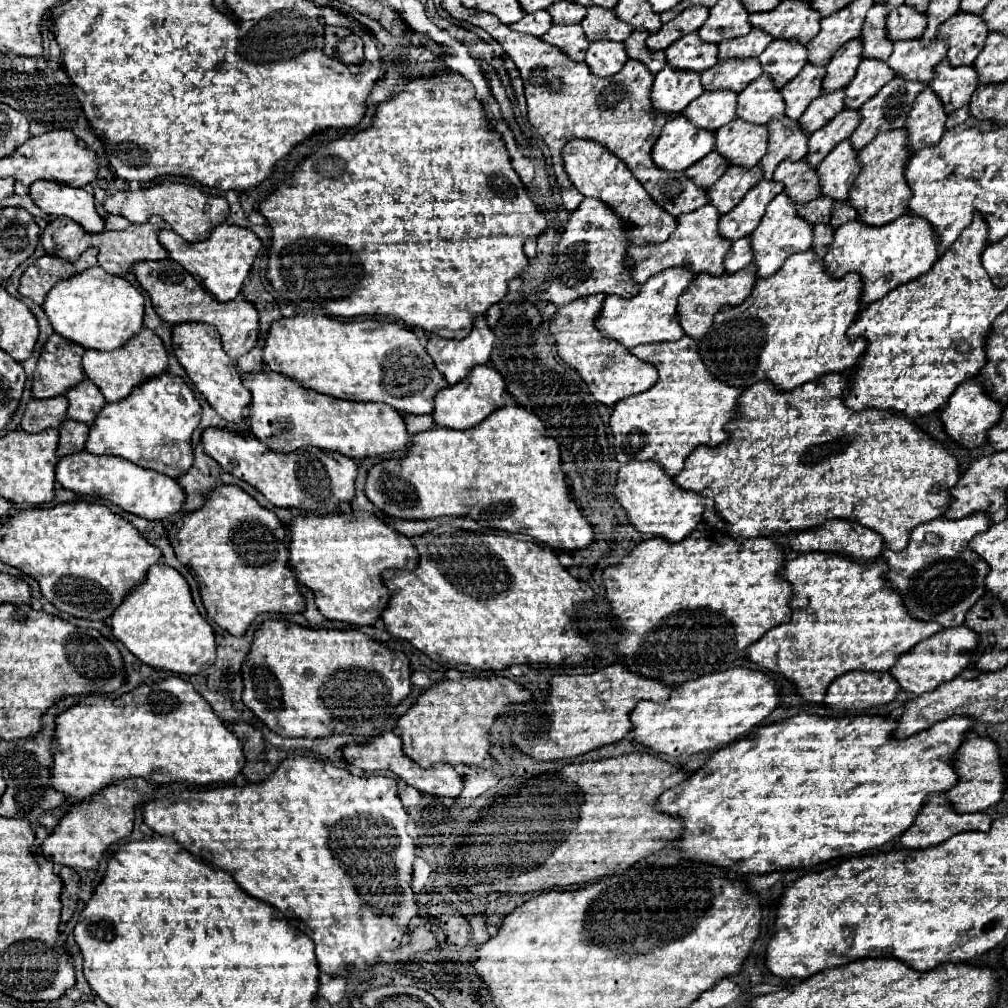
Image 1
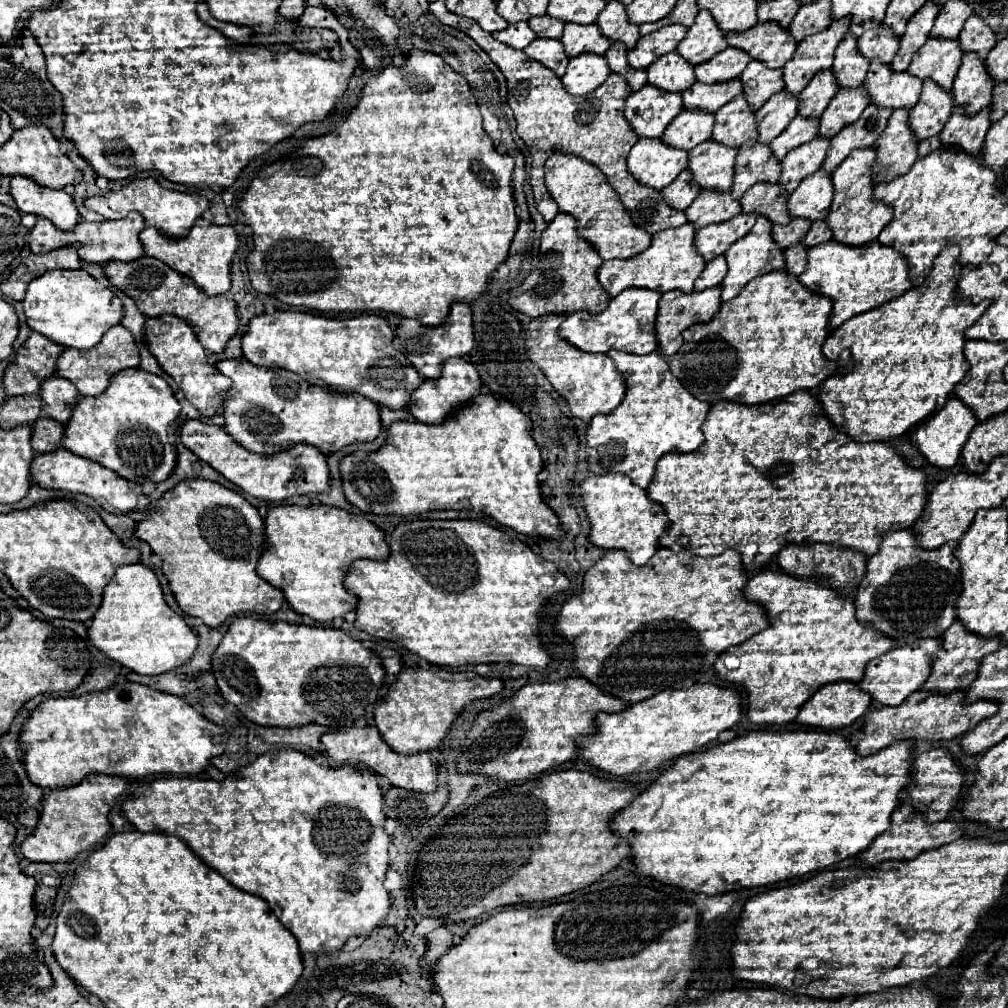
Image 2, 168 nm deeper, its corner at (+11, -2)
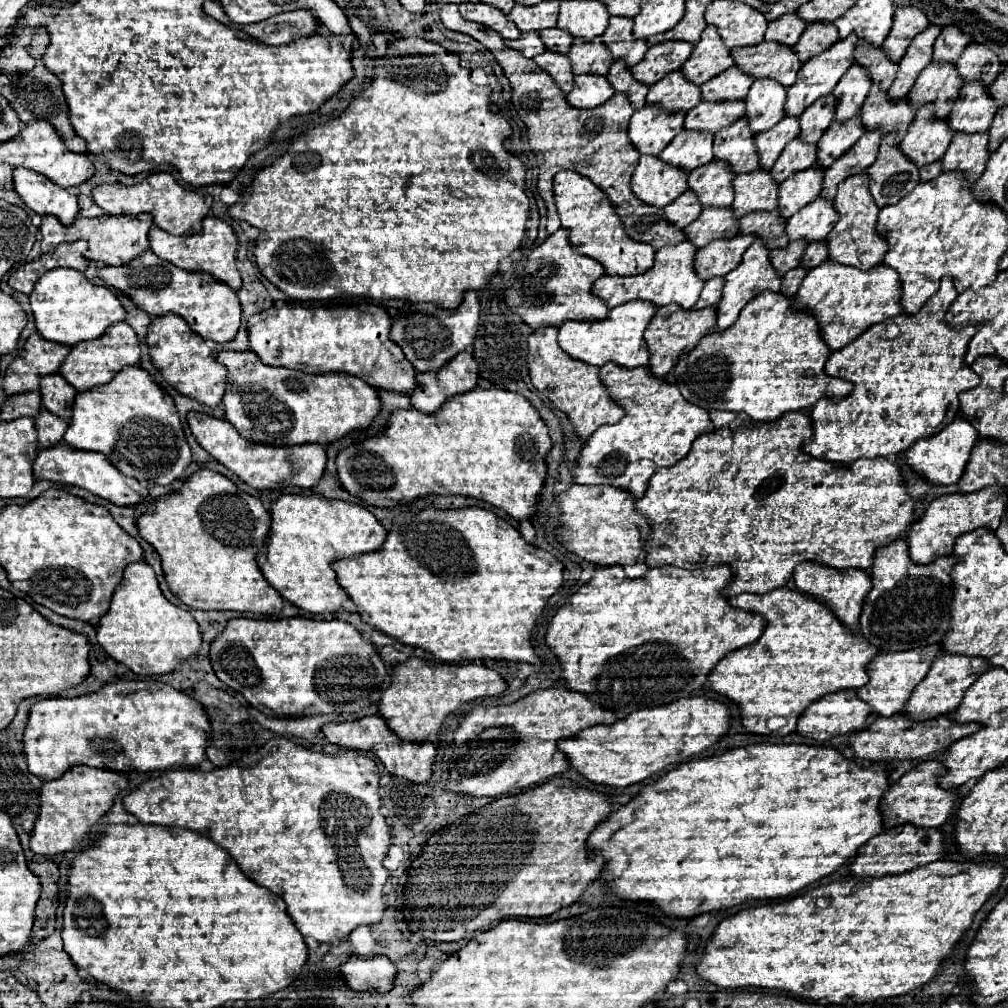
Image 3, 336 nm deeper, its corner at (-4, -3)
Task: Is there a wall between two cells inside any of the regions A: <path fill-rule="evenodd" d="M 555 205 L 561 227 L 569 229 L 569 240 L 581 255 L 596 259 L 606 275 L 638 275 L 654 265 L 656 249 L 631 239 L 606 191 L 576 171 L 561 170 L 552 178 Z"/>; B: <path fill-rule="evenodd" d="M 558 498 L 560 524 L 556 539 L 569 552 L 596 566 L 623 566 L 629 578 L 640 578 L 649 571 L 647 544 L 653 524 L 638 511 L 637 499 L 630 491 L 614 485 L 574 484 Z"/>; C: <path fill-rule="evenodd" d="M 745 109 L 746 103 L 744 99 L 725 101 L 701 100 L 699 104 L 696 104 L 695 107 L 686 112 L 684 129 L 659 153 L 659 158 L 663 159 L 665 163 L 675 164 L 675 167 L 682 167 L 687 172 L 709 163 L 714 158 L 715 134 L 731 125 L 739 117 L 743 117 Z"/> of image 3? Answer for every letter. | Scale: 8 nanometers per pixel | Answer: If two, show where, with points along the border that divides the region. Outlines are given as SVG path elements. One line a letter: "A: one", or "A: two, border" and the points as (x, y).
A: one
B: one
C: two, border (684, 128), (705, 130), (714, 134)

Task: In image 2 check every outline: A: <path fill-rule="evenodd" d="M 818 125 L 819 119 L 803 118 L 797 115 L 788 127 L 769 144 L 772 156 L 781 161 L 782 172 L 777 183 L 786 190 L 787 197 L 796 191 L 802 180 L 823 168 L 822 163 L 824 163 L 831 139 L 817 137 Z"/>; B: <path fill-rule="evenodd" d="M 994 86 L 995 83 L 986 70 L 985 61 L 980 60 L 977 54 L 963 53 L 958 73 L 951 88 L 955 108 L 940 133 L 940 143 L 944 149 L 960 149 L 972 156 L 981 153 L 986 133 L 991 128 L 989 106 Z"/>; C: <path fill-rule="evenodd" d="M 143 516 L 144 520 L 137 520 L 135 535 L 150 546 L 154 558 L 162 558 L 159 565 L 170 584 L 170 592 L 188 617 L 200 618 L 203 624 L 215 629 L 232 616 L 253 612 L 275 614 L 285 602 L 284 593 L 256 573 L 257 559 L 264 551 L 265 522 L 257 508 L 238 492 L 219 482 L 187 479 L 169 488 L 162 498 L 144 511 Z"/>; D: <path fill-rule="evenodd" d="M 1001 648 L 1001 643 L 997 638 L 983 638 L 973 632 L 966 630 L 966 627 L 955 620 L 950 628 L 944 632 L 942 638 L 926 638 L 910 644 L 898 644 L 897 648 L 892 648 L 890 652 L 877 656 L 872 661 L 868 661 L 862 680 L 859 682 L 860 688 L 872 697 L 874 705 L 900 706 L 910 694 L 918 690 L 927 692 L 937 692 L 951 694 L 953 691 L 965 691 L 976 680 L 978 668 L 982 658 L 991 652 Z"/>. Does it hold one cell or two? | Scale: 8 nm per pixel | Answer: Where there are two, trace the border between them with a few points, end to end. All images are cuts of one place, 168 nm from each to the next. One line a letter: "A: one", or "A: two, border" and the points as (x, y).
A: two, border (817, 137), (798, 145), (780, 160)
B: two, border (955, 107), (959, 106), (968, 115), (974, 115), (983, 107), (988, 107)
C: one
D: two, border (941, 639), (941, 646), (931, 659), (931, 670), (920, 687), (921, 689)

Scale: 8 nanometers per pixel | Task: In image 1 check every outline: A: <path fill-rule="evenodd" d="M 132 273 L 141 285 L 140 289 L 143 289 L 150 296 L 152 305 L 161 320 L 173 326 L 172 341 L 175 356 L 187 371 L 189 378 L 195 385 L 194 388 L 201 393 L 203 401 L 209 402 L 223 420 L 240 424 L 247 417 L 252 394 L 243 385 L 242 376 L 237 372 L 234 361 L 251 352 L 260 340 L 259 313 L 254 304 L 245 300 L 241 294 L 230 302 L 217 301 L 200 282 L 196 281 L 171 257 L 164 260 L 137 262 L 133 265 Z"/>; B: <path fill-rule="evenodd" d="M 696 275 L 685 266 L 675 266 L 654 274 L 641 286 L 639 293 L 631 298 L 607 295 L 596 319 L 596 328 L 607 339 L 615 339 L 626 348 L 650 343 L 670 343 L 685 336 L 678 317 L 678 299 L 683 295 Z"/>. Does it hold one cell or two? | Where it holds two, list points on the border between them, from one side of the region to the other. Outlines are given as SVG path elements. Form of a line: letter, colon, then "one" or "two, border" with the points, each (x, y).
A: two, border (173, 326), (176, 323), (187, 321), (209, 323), (220, 337), (222, 350), (233, 361)
B: one

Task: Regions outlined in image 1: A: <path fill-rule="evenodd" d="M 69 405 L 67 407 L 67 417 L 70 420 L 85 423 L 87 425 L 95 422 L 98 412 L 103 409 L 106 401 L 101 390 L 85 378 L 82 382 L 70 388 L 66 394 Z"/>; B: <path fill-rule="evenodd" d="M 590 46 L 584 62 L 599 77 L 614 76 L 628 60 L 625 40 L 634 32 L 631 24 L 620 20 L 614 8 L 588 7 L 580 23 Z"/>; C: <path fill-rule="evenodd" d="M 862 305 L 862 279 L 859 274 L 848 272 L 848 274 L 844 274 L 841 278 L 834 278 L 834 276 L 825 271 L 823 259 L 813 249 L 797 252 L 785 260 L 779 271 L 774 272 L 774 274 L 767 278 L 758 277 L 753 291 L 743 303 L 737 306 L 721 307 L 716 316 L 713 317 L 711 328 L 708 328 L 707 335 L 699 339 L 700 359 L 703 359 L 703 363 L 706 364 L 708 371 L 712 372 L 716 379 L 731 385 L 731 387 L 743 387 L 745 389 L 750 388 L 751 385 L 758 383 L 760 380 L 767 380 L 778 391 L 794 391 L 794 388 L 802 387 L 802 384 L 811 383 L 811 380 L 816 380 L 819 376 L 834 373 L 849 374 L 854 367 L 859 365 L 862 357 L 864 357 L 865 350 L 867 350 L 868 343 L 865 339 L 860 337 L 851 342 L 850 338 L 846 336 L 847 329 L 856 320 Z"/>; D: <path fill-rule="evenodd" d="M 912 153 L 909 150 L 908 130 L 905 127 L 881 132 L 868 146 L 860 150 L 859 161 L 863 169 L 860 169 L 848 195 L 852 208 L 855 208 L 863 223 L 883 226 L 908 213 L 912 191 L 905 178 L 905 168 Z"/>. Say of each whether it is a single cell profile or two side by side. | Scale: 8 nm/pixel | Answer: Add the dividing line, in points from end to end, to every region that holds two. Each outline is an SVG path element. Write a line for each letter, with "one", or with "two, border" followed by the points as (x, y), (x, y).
A: one
B: two, border (590, 43), (595, 39), (603, 38), (623, 43)
C: one
D: one

